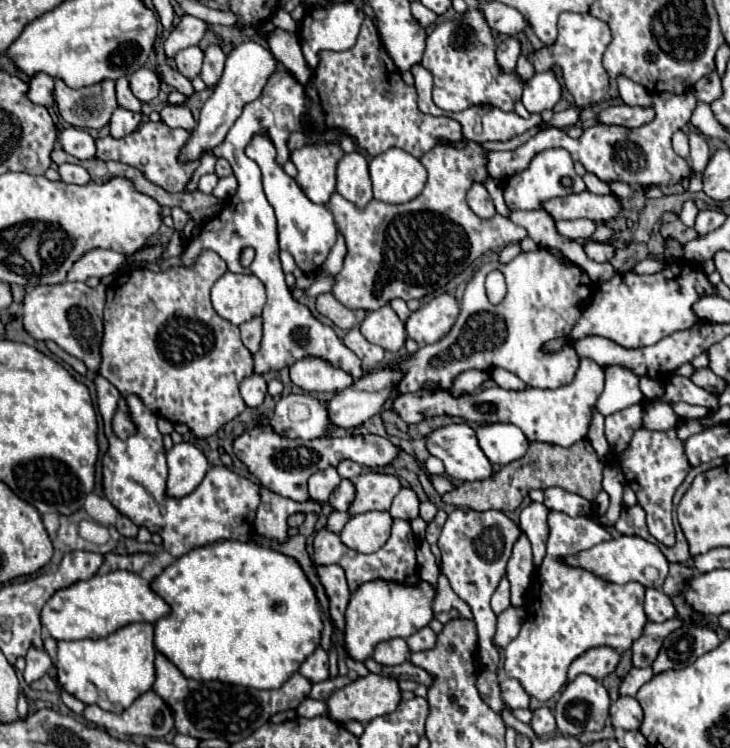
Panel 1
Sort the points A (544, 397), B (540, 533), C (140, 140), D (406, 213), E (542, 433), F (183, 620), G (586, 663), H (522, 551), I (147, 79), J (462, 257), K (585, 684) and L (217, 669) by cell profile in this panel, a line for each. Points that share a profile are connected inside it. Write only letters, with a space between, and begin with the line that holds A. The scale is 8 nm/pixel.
A E
B
C
D J
F L
G
H
I
K

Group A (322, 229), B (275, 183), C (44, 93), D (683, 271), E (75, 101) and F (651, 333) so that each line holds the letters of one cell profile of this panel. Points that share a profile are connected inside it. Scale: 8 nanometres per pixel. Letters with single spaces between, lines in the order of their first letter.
A B
C
D F
E

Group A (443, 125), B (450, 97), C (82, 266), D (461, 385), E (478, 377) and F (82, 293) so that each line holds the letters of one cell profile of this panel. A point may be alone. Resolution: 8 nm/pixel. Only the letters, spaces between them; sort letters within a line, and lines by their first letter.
A
B
C
D E
F

